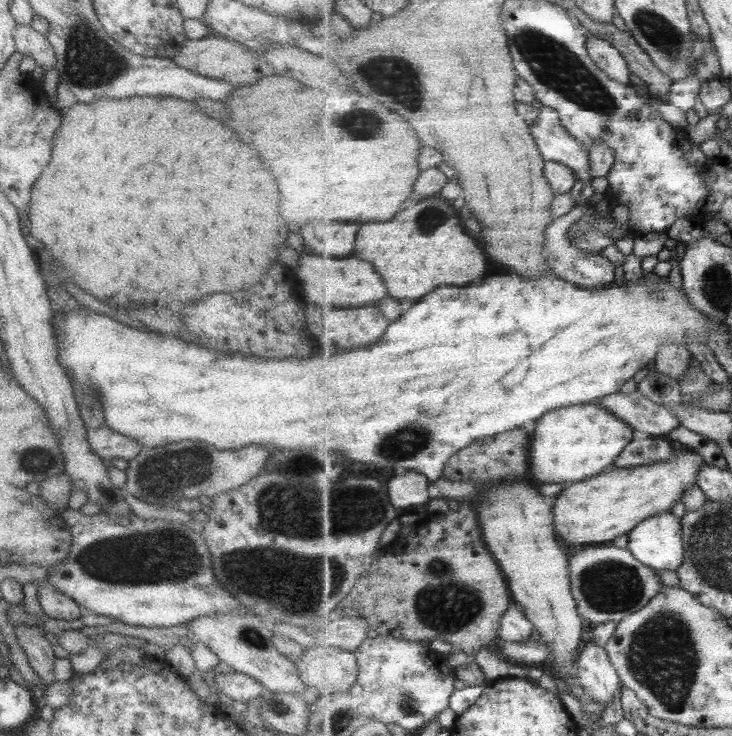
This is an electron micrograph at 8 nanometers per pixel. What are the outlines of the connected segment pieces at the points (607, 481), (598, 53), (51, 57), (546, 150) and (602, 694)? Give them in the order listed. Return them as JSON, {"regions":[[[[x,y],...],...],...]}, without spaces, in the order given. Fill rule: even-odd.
{"regions":[[[[677,444],[676,455],[649,465],[616,468],[597,477],[566,486],[552,501],[557,533],[572,544],[604,544],[627,536],[646,518],[672,512],[686,490],[698,484],[706,460],[692,447]]],[[[587,34],[587,36],[590,55],[602,70],[605,70],[606,74],[610,74],[610,78],[618,82],[631,84],[633,72],[624,54],[621,54],[621,51],[608,40],[598,38],[594,34]]],[[[16,25],[14,41],[17,51],[34,58],[37,66],[48,71],[56,68],[56,54],[46,35],[34,30],[32,25]]],[[[542,106],[540,118],[532,122],[530,129],[547,161],[554,160],[574,168],[584,186],[592,186],[594,173],[590,167],[591,151],[562,123],[560,112],[549,106]]],[[[592,643],[586,645],[578,660],[580,682],[586,693],[594,697],[598,703],[614,700],[618,690],[624,690],[624,684],[616,665],[610,658],[606,647]]]]}

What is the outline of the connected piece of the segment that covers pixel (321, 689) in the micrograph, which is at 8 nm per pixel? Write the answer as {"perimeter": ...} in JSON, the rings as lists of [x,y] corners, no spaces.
{"perimeter":[[[340,647],[307,649],[302,658],[297,658],[296,666],[302,682],[313,695],[346,692],[360,676],[356,655]]]}

